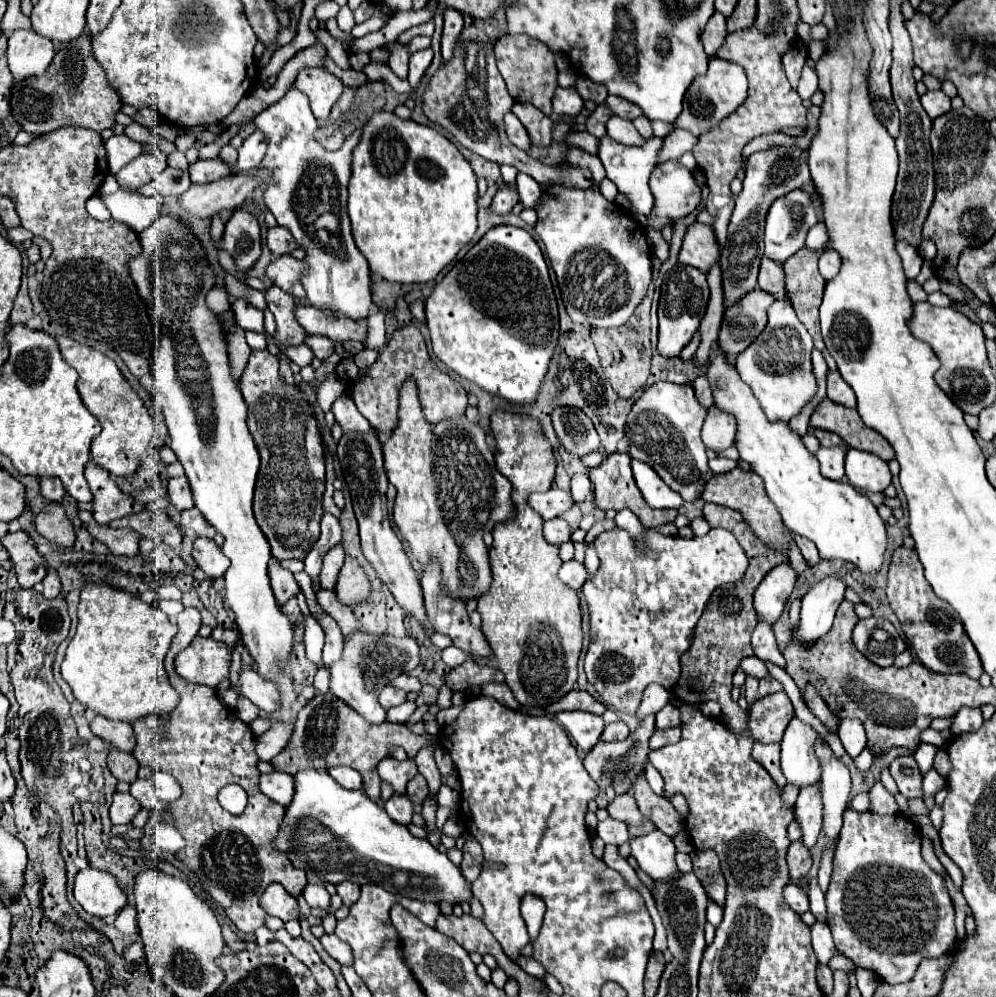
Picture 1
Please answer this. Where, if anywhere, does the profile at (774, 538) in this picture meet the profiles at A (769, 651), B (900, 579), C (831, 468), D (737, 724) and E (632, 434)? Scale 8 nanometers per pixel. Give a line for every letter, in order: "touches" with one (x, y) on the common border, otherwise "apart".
A: apart
B: apart
C: apart
D: touches (748, 526)
E: touches (705, 485)

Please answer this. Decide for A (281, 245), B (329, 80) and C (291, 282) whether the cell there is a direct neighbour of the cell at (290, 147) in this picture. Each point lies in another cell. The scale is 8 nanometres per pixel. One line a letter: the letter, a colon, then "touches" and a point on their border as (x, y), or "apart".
A: touches (290, 232)
B: touches (308, 101)
C: touches (301, 282)

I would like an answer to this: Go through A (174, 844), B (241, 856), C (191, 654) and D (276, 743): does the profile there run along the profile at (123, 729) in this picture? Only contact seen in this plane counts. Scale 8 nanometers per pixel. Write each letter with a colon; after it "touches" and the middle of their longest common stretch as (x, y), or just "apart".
A: apart
B: touches (134, 736)
C: apart
D: apart

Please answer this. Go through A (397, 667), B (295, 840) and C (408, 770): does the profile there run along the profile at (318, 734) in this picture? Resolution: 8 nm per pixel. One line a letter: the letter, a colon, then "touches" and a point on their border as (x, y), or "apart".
A: touches (355, 709)
B: touches (368, 797)
C: touches (377, 770)

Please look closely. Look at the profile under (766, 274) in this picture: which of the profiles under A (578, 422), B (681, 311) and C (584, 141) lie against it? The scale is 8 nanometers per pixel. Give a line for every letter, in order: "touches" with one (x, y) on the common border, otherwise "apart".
A: apart
B: apart
C: apart

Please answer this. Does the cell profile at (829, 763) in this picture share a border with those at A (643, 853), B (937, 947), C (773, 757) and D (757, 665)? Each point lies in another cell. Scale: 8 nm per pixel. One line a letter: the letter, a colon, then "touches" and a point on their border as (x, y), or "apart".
A: apart
B: touches (841, 827)
C: apart
D: apart

